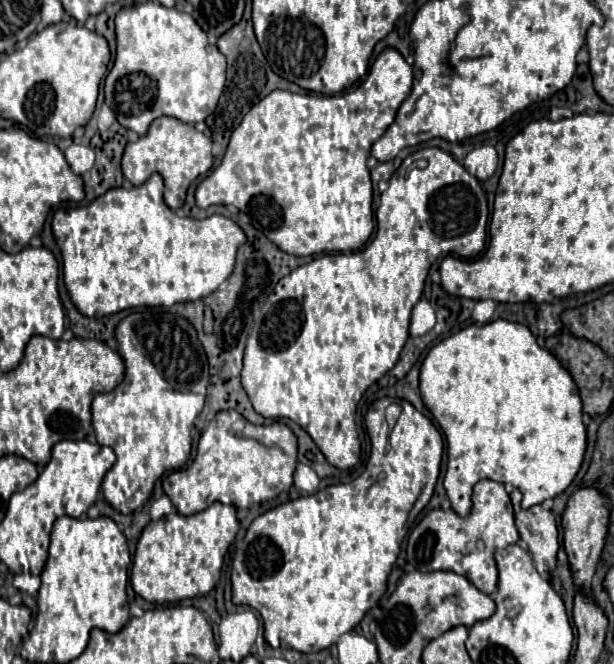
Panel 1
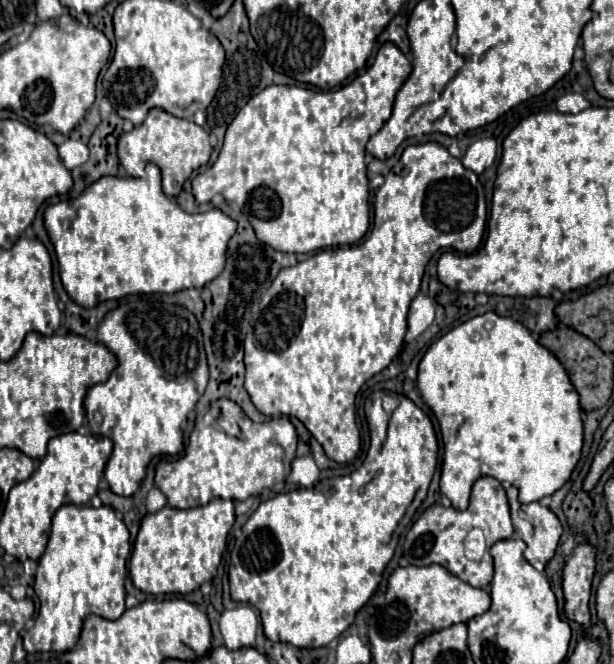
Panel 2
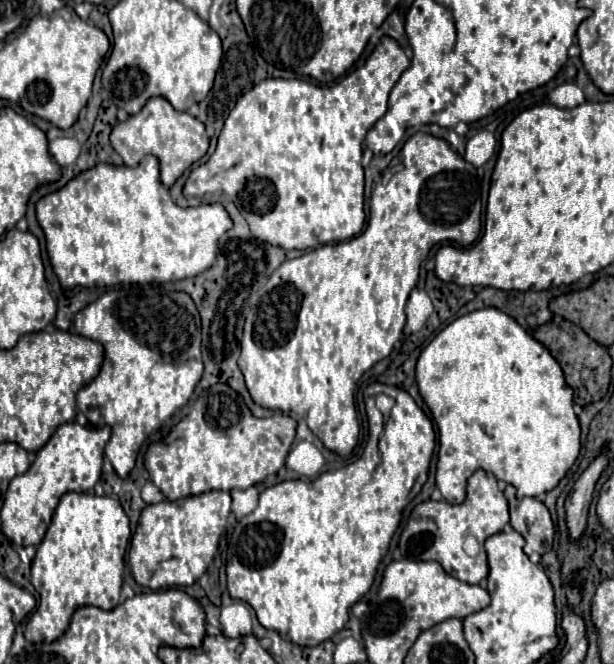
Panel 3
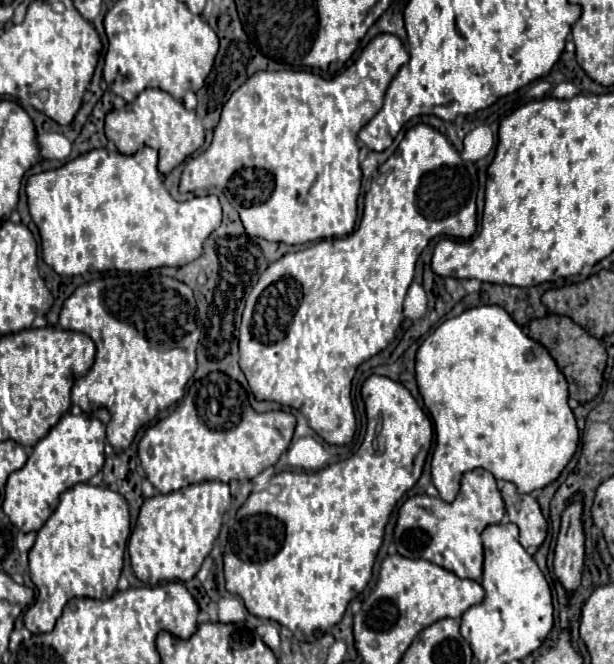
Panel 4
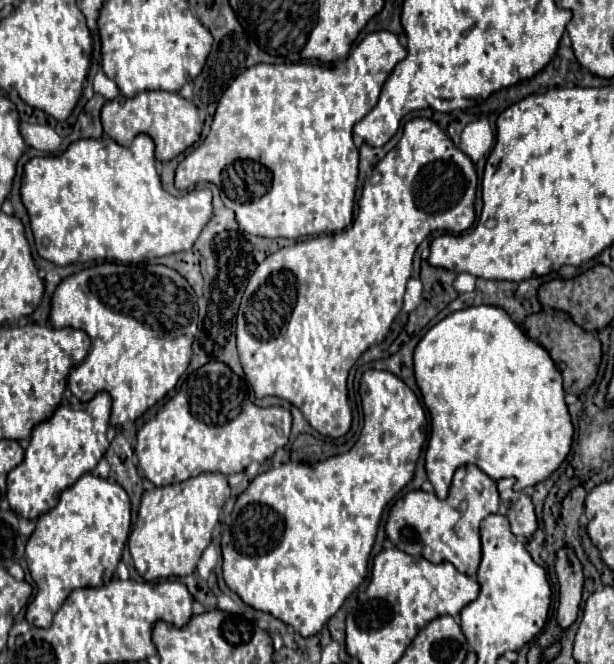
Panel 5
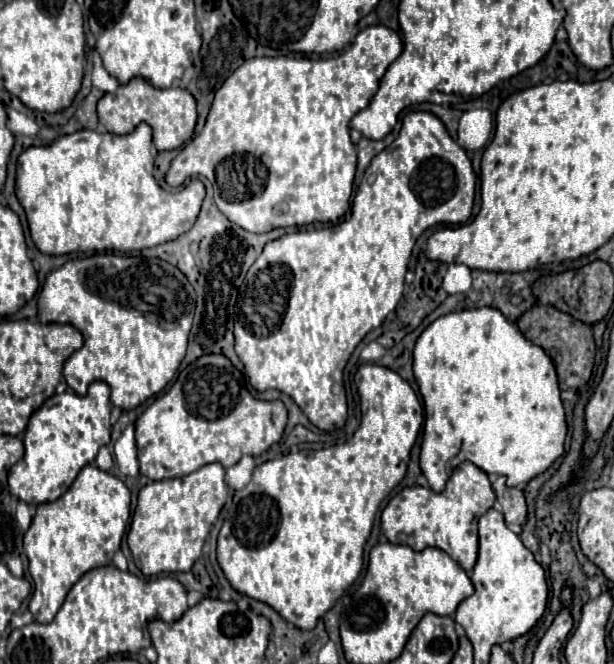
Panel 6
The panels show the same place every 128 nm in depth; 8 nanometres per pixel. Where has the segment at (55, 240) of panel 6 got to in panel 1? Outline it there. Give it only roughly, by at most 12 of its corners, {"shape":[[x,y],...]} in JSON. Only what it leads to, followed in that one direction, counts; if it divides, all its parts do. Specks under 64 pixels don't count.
{"shape":[[160,174],[58,208],[90,318],[200,300],[242,228],[178,216]]}

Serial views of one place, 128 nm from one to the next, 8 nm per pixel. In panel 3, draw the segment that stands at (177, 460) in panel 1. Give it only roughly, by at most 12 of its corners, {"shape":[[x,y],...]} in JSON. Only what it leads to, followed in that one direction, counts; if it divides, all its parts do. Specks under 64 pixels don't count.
{"shape":[[114,286],[76,312],[104,346],[78,390],[118,476],[204,366],[186,292]]}

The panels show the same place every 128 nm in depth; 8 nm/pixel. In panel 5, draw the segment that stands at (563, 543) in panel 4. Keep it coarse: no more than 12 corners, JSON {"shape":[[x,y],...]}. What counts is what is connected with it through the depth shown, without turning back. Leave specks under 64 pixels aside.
{"shape":[[570,548],[558,552],[558,626],[566,630],[578,616],[580,560]]}

